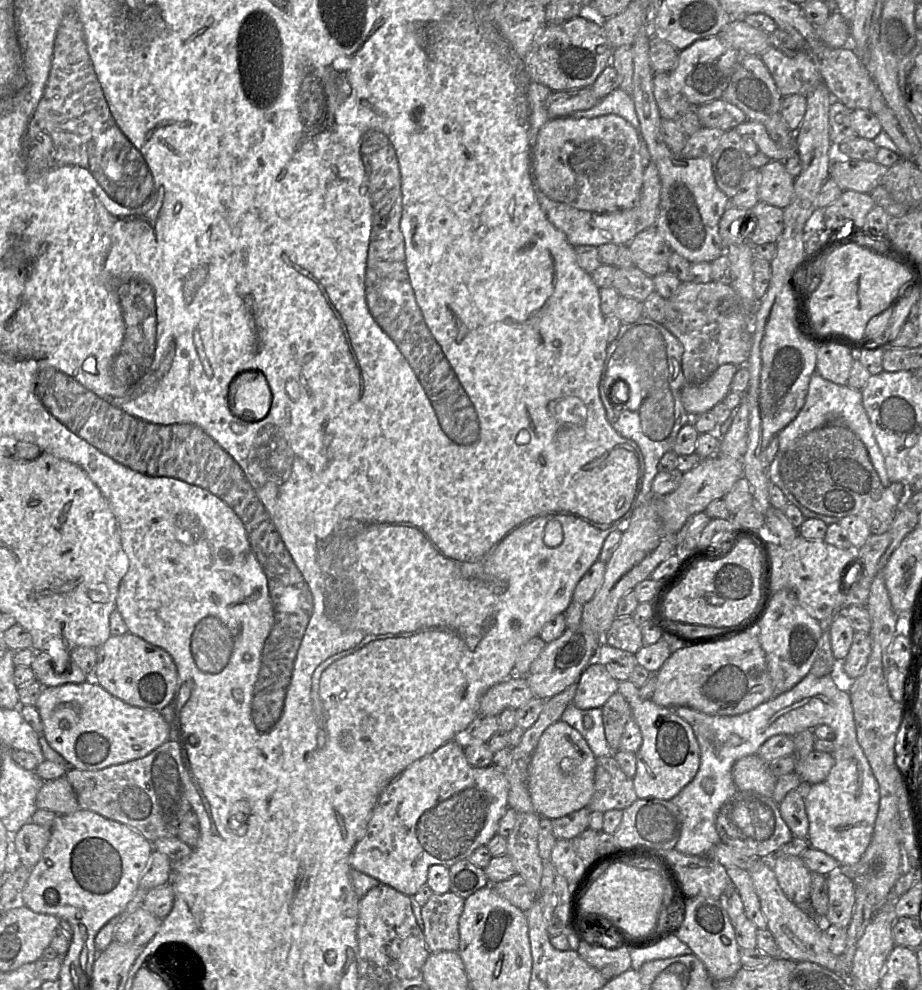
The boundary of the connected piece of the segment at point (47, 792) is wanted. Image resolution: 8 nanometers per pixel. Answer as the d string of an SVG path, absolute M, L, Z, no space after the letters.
M66 777L45 782L37 794L36 807L56 815L68 815L80 809L76 794Z

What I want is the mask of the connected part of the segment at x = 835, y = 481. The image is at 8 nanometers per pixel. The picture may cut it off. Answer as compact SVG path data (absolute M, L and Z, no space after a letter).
M823 426L806 433L782 455L779 471L797 501L815 513L837 518L859 516L867 523L871 534L877 535L885 533L896 516L897 507L891 507L884 500L886 488L871 463L864 443L846 427Z

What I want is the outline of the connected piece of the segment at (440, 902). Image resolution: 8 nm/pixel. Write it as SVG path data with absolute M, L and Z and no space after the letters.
M450 891L444 894L433 893L421 907L423 935L430 953L458 950L458 925L464 901L465 899Z

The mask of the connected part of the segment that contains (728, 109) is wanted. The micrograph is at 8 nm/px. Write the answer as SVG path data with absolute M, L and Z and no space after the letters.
M722 99L697 106L696 114L702 128L718 128L723 131L734 129L747 119L737 106Z

